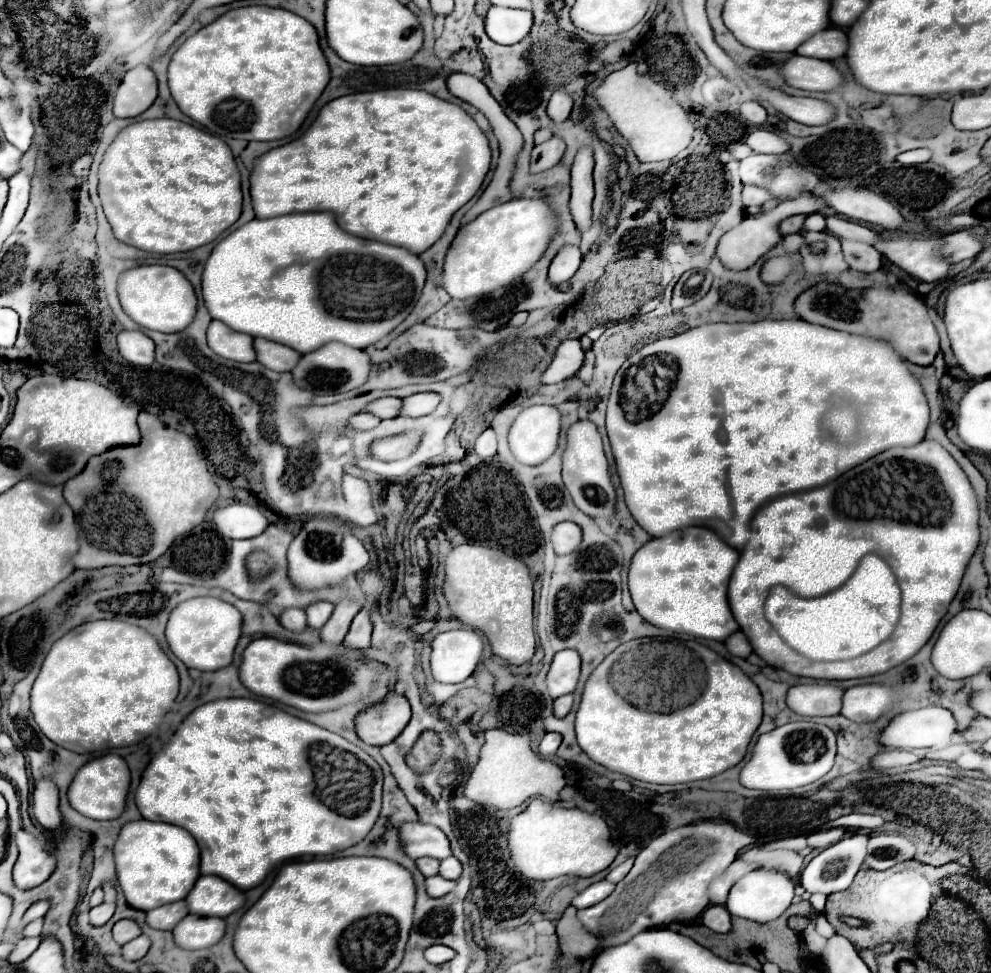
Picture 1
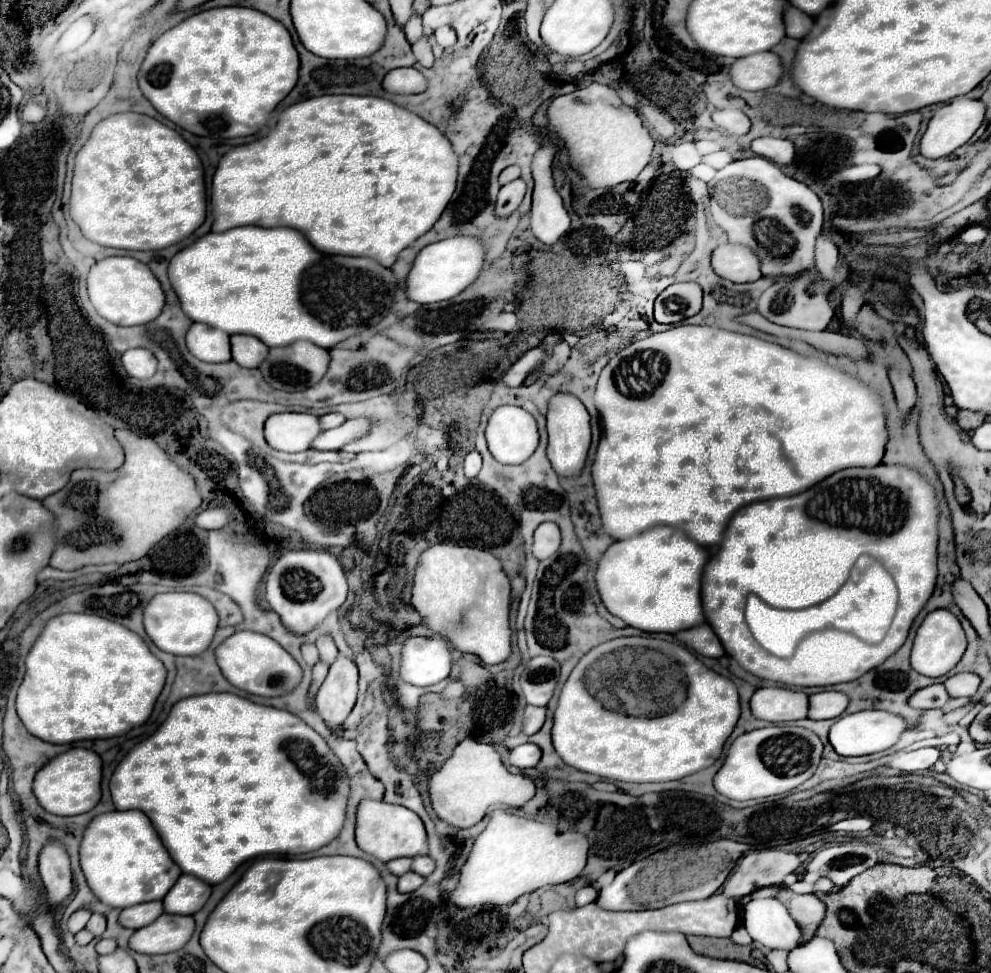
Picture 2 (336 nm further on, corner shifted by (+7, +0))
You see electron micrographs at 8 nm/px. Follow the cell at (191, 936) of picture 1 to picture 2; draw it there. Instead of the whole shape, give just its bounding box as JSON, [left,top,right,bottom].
[130,914,194,954]

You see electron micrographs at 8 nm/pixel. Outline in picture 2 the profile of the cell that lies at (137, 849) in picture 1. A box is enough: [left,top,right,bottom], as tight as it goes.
[80,810,182,908]

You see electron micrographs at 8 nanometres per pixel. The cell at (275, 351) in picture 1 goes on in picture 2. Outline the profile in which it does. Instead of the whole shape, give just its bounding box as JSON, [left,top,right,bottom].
[230,334,268,368]

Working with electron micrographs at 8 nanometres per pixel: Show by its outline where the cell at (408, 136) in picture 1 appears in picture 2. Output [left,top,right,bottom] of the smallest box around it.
[212,96,458,266]

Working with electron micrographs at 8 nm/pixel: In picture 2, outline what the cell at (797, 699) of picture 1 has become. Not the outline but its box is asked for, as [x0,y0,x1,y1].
[750,688,808,722]

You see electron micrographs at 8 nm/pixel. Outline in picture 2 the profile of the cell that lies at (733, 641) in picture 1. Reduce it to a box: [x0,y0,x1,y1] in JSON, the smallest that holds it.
[674,624,724,658]

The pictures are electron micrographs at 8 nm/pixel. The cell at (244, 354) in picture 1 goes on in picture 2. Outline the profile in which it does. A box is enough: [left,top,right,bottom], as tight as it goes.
[186,324,230,362]

